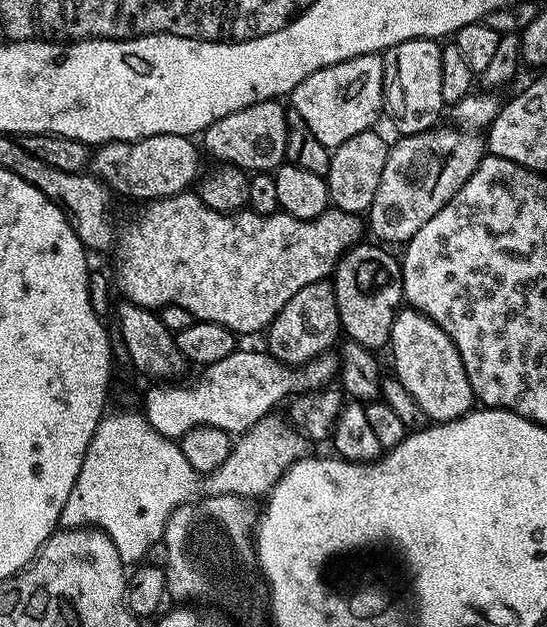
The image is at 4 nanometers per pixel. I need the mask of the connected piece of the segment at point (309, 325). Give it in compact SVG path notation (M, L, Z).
M331 281L306 284L302 292L294 292L294 296L286 300L282 312L276 314L275 320L268 327L267 353L288 368L300 368L325 353L329 349L328 345L337 341L336 332L338 334L341 328L336 293Z

